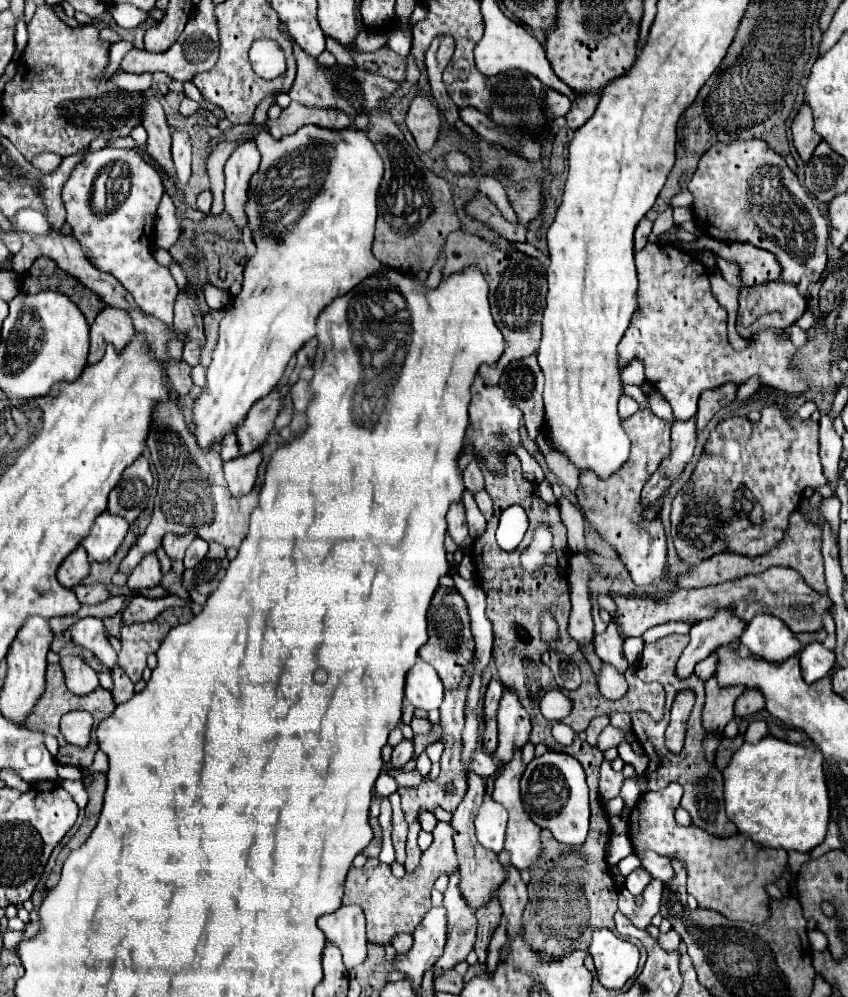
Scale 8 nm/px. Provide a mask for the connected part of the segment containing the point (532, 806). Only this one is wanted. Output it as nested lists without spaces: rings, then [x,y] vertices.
[[[547,752],[541,758],[535,758],[521,778],[521,794],[527,814],[535,824],[549,828],[557,841],[563,844],[583,844],[589,832],[589,788],[583,766],[579,766],[573,756]]]

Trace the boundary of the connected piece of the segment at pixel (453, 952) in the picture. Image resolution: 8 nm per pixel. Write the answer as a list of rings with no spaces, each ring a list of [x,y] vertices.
[[[459,870],[449,874],[449,886],[445,890],[443,904],[447,908],[447,922],[449,922],[447,928],[449,930],[447,930],[445,952],[435,964],[437,966],[435,976],[439,976],[447,968],[453,968],[459,960],[465,960],[475,944],[475,930],[477,930],[475,910],[469,908],[467,900],[461,894]]]

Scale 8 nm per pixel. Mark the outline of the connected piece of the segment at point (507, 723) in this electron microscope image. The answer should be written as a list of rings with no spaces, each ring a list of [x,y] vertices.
[[[507,690],[499,704],[497,720],[499,720],[499,746],[495,750],[495,758],[499,760],[499,764],[507,764],[513,760],[515,752],[519,752],[527,744],[531,722],[527,712],[523,712],[523,706],[519,704],[517,696]]]

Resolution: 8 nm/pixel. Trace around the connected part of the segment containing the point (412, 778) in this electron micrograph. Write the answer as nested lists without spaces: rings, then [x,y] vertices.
[[[417,769],[412,771],[384,771],[391,777],[393,777],[398,784],[398,786],[403,787],[416,787],[418,786],[423,777]]]

